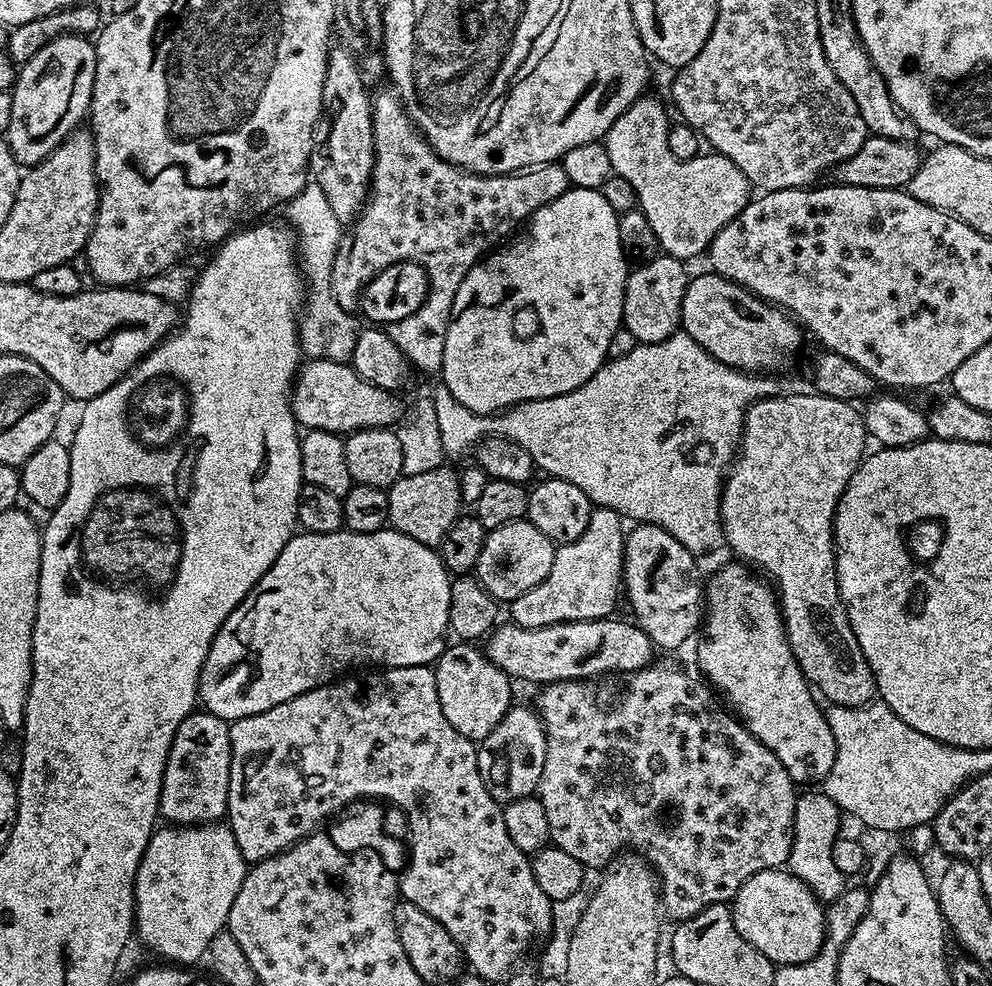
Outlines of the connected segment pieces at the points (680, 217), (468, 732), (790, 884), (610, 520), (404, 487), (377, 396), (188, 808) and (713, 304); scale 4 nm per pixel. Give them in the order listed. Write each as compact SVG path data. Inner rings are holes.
M645 94L616 119L602 143L610 154L613 173L626 178L626 182L634 186L638 211L646 214L646 222L650 222L650 230L654 230L659 251L676 260L691 262L695 256L703 257L718 230L722 230L722 226L729 224L745 208L750 199L750 185L746 174L742 174L742 170L738 170L738 166L725 156L719 157L720 168L703 168L700 156L689 160L674 158L666 139L669 123L667 110L651 94Z
M456 642L456 645L445 647L444 653L434 665L436 685L438 686L438 702L442 702L442 714L446 714L446 722L473 742L482 742L502 722L508 709L513 707L513 681L494 662L488 660L483 651L480 652L468 642Z
M771 868L754 874L738 890L730 907L738 934L750 946L762 950L773 964L801 964L819 954L824 941L826 908L793 872Z
M593 507L584 533L574 538L574 542L557 547L550 574L546 574L538 586L526 590L526 594L510 602L511 623L520 624L524 628L541 628L567 620L578 622L611 617L616 595L619 597L622 592L625 535L625 521L617 512Z
M443 464L434 471L403 475L387 489L388 524L393 531L406 533L428 547L439 547L445 532L461 515L464 504L459 473L448 467Z
M312 358L301 363L297 371L290 403L301 429L317 428L347 434L359 428L392 428L400 424L406 404L396 396L399 395L395 391L366 382L366 378L352 369L351 363Z
M193 710L178 726L168 751L164 781L160 791L160 816L172 826L199 826L225 819L230 790L229 721L207 710Z
M693 275L689 279L688 289L682 298L680 315L683 331L688 332L690 338L694 338L698 346L702 346L702 350L718 358L718 362L731 368L739 368L749 374L776 374L783 364L790 363L792 355L800 348L801 325L783 308L777 308L776 305L761 300L747 288L727 280L725 276L707 275Z

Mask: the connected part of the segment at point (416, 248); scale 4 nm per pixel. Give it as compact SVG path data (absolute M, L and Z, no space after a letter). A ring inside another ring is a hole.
M395 91L375 93L372 101L372 133L374 134L374 166L372 167L372 187L368 189L368 200L364 204L360 215L356 217L351 225L352 233L345 235L340 241L336 257L334 258L334 270L332 271L332 293L338 302L338 306L344 313L352 314L357 311L358 301L361 298L361 292L364 286L375 278L380 271L386 270L392 263L402 262L403 260L412 260L414 263L421 264L425 268L425 272L429 278L428 297L422 302L418 310L414 314L410 314L408 318L402 318L401 321L395 321L387 325L386 331L388 337L392 339L398 346L398 350L402 350L405 360L413 369L421 368L424 372L439 373L444 366L444 351L446 350L446 330L448 323L452 317L452 307L454 306L454 294L458 294L458 286L462 286L462 278L466 278L466 274L470 274L470 270L484 259L489 252L493 251L501 243L503 236L511 237L542 206L550 203L550 198L558 198L562 194L566 194L570 187L566 178L566 170L563 163L553 162L550 164L539 164L536 168L525 168L522 172L507 172L504 176L480 176L477 172L466 172L463 168L456 167L455 164L446 162L437 152L428 144L428 139L420 133L416 123L409 118L408 111L404 109L404 103L400 101Z

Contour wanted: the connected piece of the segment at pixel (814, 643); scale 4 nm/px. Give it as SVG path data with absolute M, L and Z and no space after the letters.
M796 392L793 396L781 394L779 396L768 396L756 404L749 404L748 413L744 415L744 432L740 436L738 455L727 473L724 490L720 494L720 520L724 524L724 543L730 549L732 547L733 557L739 558L745 565L759 570L774 585L780 602L780 612L784 615L784 629L788 635L788 641L792 647L793 658L798 662L802 674L808 680L809 685L821 697L825 696L832 706L846 706L847 708L860 708L864 704L873 703L877 695L876 679L858 646L858 638L854 638L854 630L848 621L848 615L844 609L844 603L838 590L838 578L836 577L836 539L832 533L832 523L836 517L836 507L854 474L858 470L861 460L866 455L864 443L869 443L868 431L864 429L864 418L859 411L856 412L851 403L838 398L821 396L808 392Z

